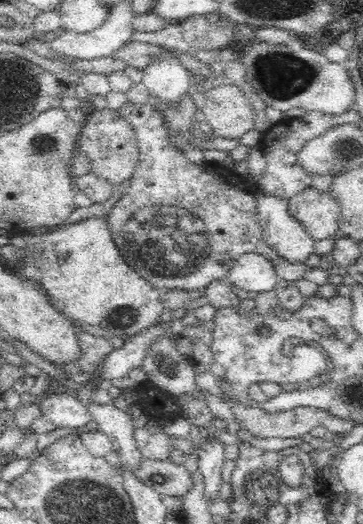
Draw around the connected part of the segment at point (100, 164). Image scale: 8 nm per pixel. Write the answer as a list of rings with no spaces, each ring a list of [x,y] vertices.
[[[107,107],[94,108],[87,114],[87,122],[83,124],[78,137],[78,148],[87,153],[91,160],[91,172],[103,178],[111,185],[122,184],[131,179],[138,162],[139,142],[133,126],[117,113]]]

